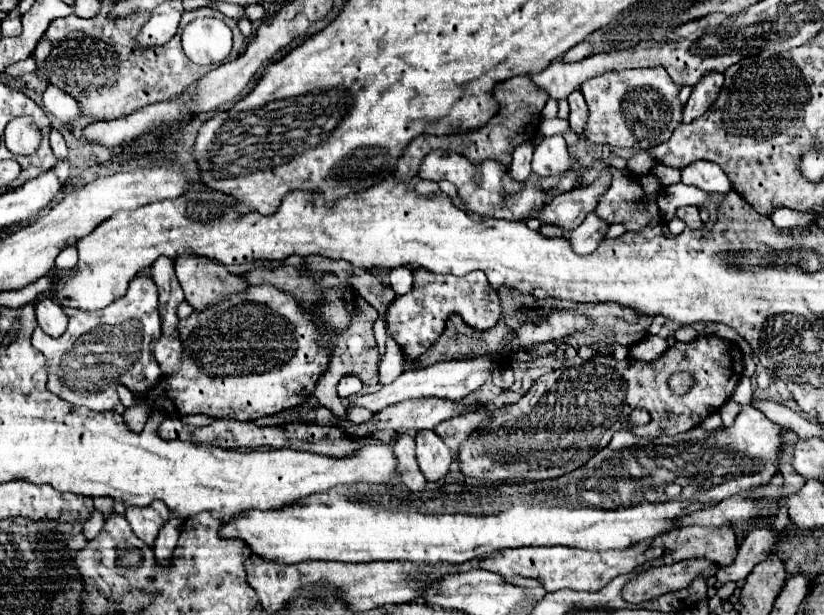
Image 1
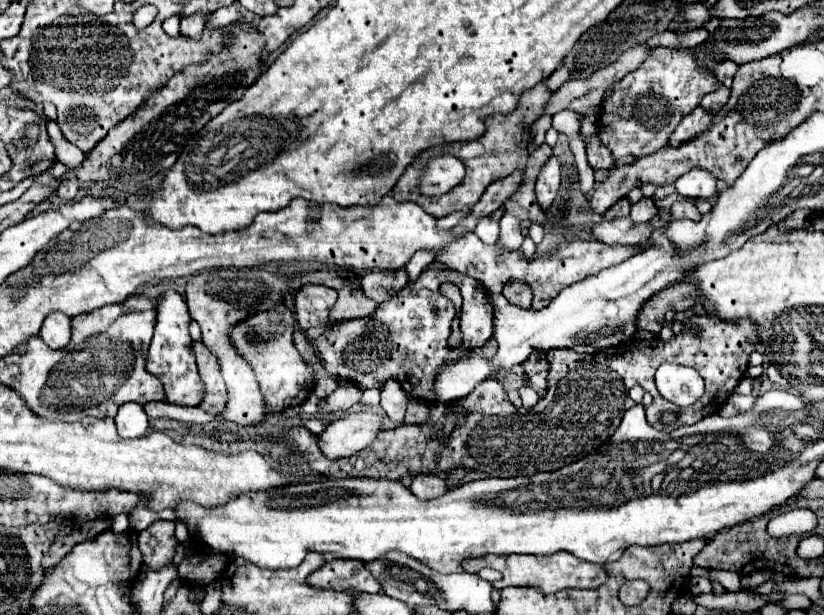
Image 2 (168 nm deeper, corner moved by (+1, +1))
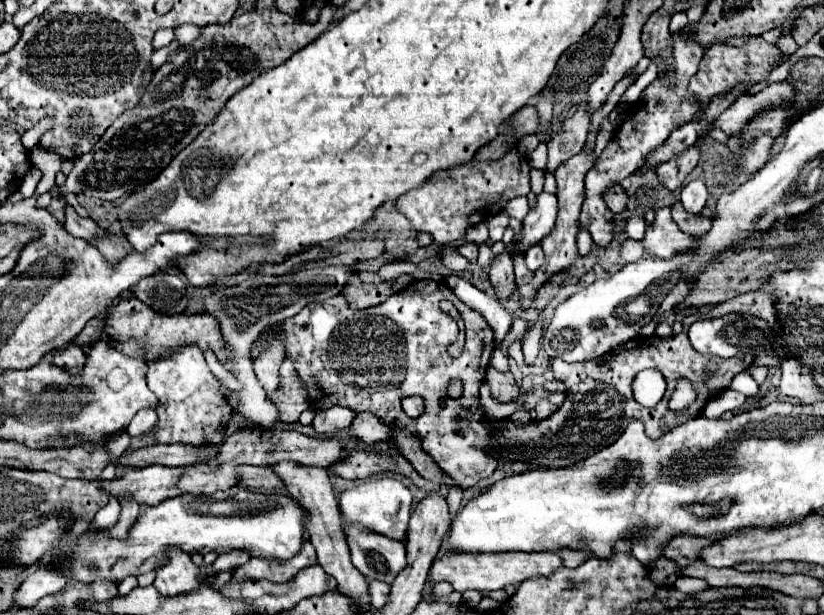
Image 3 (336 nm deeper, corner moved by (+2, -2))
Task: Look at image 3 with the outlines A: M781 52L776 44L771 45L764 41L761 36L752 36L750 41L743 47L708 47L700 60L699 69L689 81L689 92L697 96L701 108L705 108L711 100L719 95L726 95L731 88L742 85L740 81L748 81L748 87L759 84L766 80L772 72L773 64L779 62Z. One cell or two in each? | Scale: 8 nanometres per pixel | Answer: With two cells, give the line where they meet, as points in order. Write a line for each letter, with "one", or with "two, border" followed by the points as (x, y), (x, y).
A: one

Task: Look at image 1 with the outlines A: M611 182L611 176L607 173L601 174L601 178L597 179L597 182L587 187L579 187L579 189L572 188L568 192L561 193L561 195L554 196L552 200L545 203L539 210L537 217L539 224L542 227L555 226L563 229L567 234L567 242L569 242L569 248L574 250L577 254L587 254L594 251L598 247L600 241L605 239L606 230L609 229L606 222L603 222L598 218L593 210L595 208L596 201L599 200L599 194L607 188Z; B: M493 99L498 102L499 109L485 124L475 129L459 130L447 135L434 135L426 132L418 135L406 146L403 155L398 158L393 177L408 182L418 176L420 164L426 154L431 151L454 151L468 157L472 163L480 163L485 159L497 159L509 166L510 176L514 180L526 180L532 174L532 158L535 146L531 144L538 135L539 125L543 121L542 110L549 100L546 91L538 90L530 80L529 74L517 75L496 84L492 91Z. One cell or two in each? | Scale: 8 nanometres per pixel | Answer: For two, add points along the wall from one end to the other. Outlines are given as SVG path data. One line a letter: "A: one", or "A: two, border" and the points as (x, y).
A: two, border (592, 212), (579, 223), (566, 233)
B: two, border (530, 142), (522, 142), (511, 152), (509, 165)

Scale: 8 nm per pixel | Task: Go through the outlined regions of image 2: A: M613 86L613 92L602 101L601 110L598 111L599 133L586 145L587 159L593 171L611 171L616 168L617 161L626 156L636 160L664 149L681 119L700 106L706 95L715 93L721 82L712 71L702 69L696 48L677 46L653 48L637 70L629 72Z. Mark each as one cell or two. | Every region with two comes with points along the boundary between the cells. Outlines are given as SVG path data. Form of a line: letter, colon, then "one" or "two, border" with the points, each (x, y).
A: two, border (598, 135), (598, 140), (609, 150), (616, 161)

